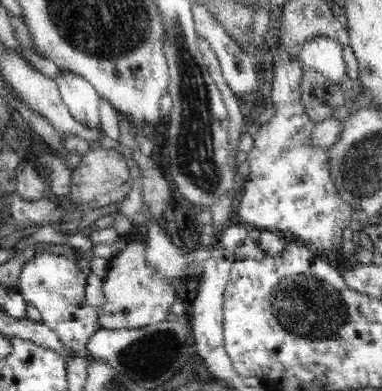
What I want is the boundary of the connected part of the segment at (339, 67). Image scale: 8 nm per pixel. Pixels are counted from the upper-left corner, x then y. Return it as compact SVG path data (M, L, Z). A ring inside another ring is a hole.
M316 37L303 42L300 59L306 68L311 68L313 71L319 72L327 79L333 81L333 83L341 85L343 75L345 75L345 62L341 54L342 49L343 46L333 38Z

